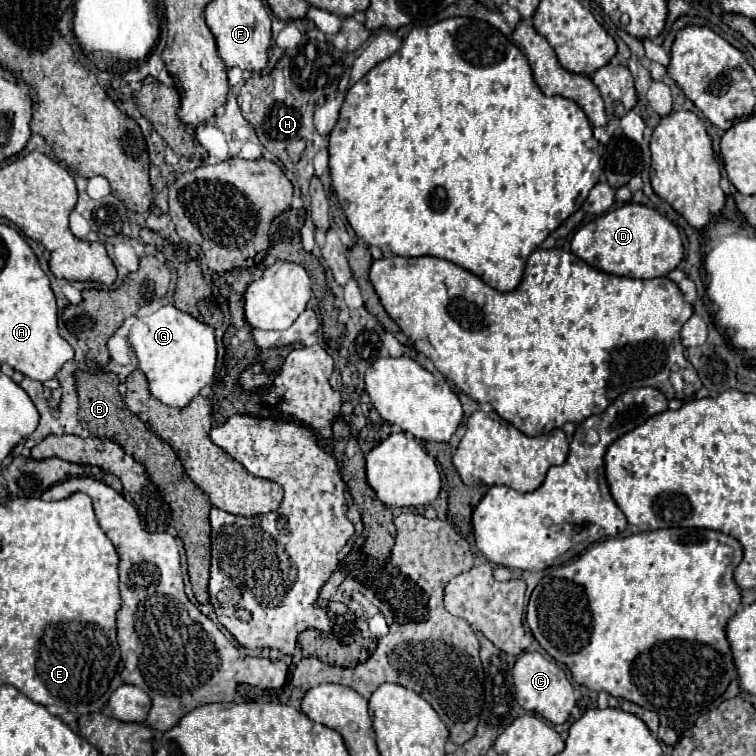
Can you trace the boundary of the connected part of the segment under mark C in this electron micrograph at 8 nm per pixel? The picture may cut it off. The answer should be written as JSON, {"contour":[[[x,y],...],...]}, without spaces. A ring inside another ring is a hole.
{"contour":[[[523,652],[513,668],[513,682],[517,688],[517,698],[519,704],[529,710],[535,712],[539,716],[543,716],[545,720],[549,720],[551,724],[563,724],[569,714],[571,708],[575,706],[575,696],[573,696],[573,686],[567,680],[565,672],[553,662],[547,660],[543,654],[539,652]]]}

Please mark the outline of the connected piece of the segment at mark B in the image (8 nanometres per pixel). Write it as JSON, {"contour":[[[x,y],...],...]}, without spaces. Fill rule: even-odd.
{"contour":[[[77,370],[75,386],[77,386],[77,394],[79,394],[79,422],[91,434],[99,434],[99,438],[103,438],[103,440],[113,440],[113,442],[121,444],[121,448],[125,448],[125,452],[129,452],[129,456],[133,456],[139,464],[143,464],[145,470],[149,472],[149,478],[161,490],[165,502],[171,506],[173,526],[179,532],[183,546],[185,546],[193,594],[199,604],[207,604],[209,602],[207,582],[209,582],[209,560],[211,560],[211,540],[209,540],[211,502],[209,502],[209,496],[205,492],[201,492],[201,488],[197,488],[193,484],[193,480],[185,474],[173,448],[165,440],[157,438],[135,414],[129,412],[129,408],[125,406],[121,394],[117,390],[117,386],[119,386],[117,374],[101,372],[101,370],[99,372]]]}

